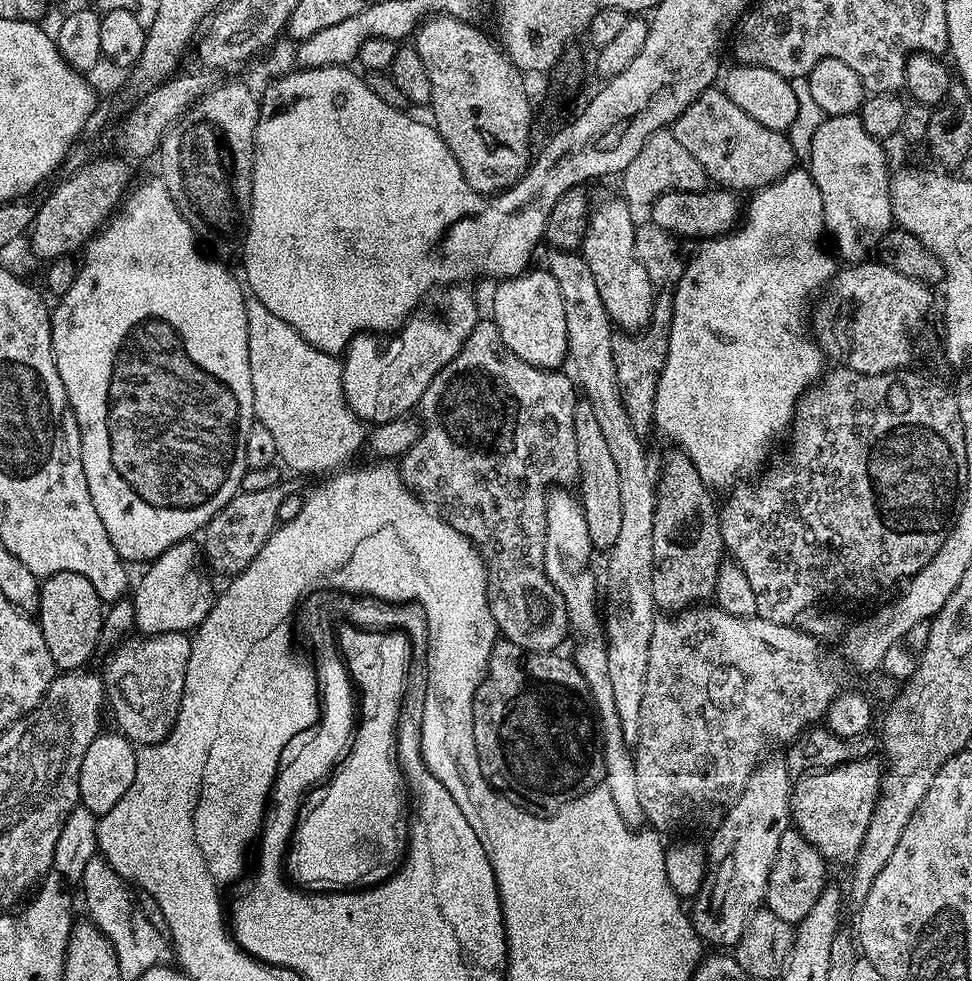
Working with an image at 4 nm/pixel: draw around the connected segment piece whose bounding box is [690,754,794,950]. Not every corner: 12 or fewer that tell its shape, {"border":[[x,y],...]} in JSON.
{"border":[[769,754],[707,841],[690,908],[705,945],[739,944],[792,824]]}

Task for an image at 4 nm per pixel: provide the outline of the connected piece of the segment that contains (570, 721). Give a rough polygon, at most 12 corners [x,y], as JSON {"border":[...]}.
{"border":[[500,638],[480,773],[552,816],[604,779],[575,660]]}

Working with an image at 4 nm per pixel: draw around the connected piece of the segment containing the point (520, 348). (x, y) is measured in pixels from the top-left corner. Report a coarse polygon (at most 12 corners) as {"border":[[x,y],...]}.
{"border":[[547,270],[501,279],[490,319],[530,366],[568,359],[566,310]]}

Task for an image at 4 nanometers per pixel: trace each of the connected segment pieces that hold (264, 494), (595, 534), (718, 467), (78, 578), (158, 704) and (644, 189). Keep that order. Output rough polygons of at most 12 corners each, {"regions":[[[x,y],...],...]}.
{"regions":[[[296,476],[236,493],[203,529],[213,573],[248,568],[301,491]],[[574,410],[578,499],[593,549],[622,527],[618,469],[594,410]],[[797,166],[674,286],[652,423],[709,489],[769,463],[826,353]],[[82,574],[40,585],[38,623],[57,669],[97,651],[102,601]],[[189,633],[136,634],[102,671],[115,727],[133,745],[170,734]],[[671,130],[646,138],[622,195],[650,206],[663,192],[702,192],[708,171]]]}

